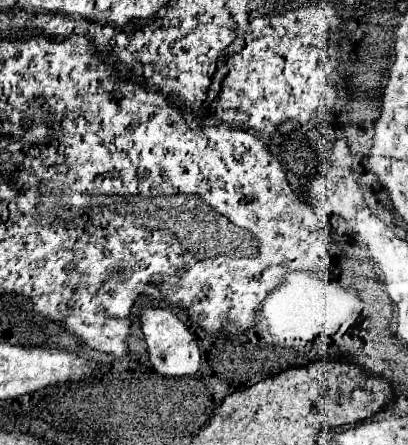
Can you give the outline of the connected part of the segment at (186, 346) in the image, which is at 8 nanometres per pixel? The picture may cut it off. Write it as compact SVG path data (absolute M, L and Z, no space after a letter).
M144 308L140 314L142 332L148 344L148 356L156 372L164 376L190 376L200 368L200 350L186 324L168 308Z

